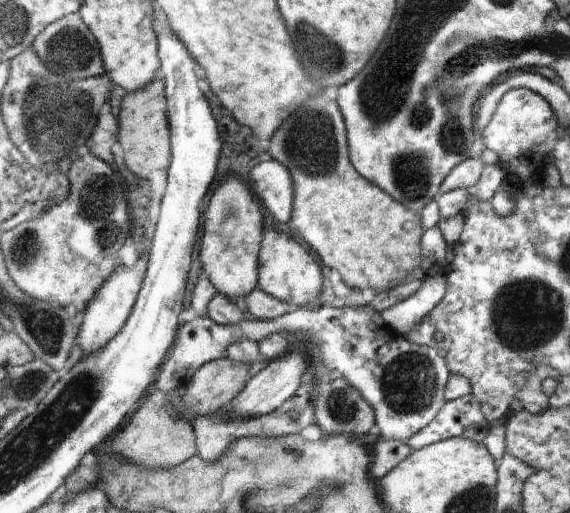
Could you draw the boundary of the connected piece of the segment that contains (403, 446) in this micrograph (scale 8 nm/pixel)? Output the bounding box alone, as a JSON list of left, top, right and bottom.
[372,438,413,480]

